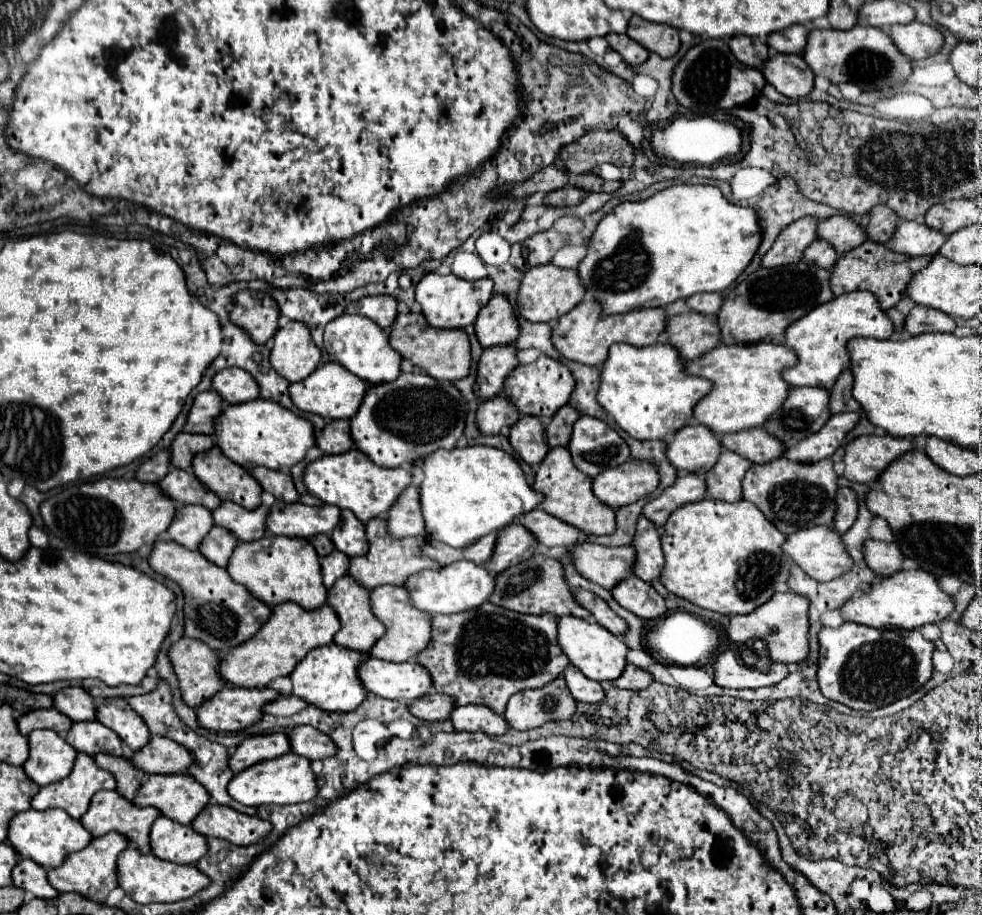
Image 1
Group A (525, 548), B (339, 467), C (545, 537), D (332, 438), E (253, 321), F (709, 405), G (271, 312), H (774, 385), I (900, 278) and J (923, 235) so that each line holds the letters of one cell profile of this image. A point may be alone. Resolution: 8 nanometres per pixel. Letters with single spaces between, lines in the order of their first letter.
A
B
C
D
E G
F H
I
J

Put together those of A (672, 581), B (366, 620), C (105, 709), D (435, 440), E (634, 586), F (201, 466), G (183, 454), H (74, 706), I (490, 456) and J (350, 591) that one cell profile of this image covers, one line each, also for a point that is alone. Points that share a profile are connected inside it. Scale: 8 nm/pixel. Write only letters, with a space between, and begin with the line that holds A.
A
B J
C
D
E
F
G
H
I

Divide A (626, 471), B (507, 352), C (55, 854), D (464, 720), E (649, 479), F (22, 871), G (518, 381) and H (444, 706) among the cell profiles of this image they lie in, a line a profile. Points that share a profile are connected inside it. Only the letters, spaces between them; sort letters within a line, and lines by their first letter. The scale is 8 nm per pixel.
A E
B
C
D
F
G
H

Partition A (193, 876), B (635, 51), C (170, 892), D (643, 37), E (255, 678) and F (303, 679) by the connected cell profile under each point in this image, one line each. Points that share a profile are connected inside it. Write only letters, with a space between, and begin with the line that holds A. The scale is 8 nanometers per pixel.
A C
B
D
E
F

